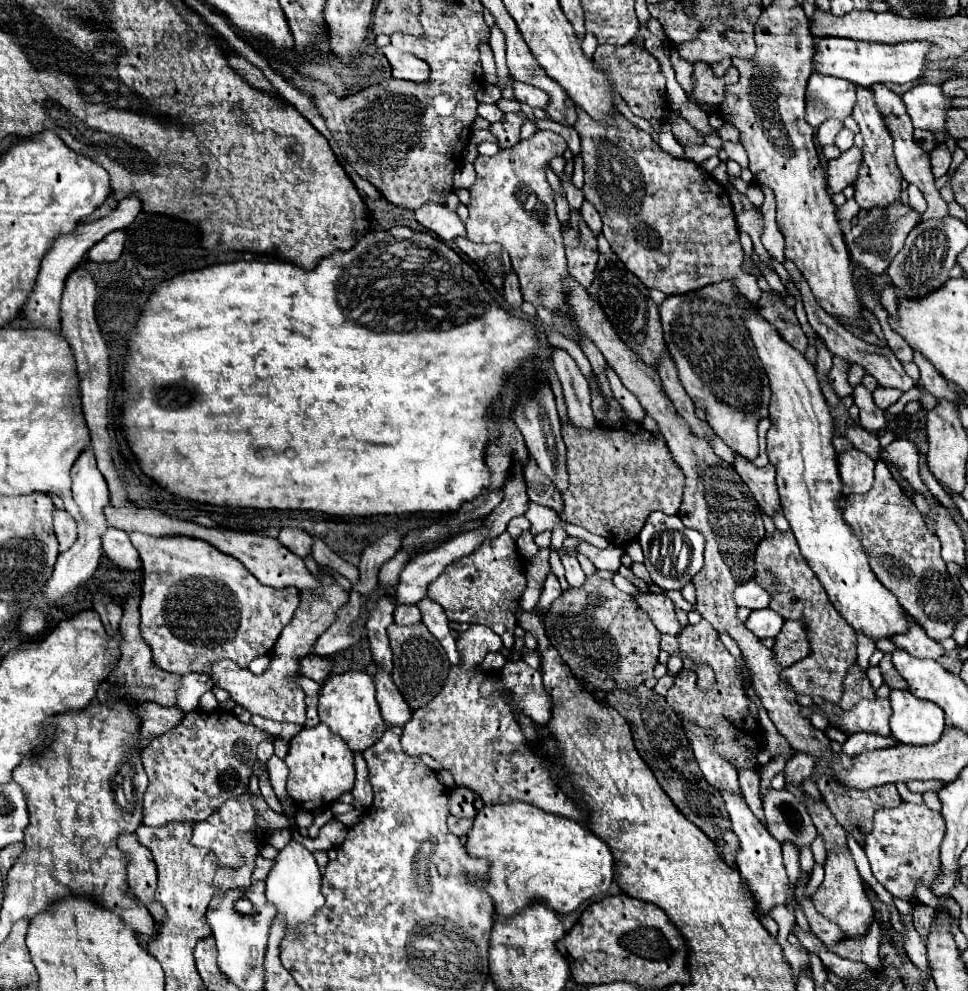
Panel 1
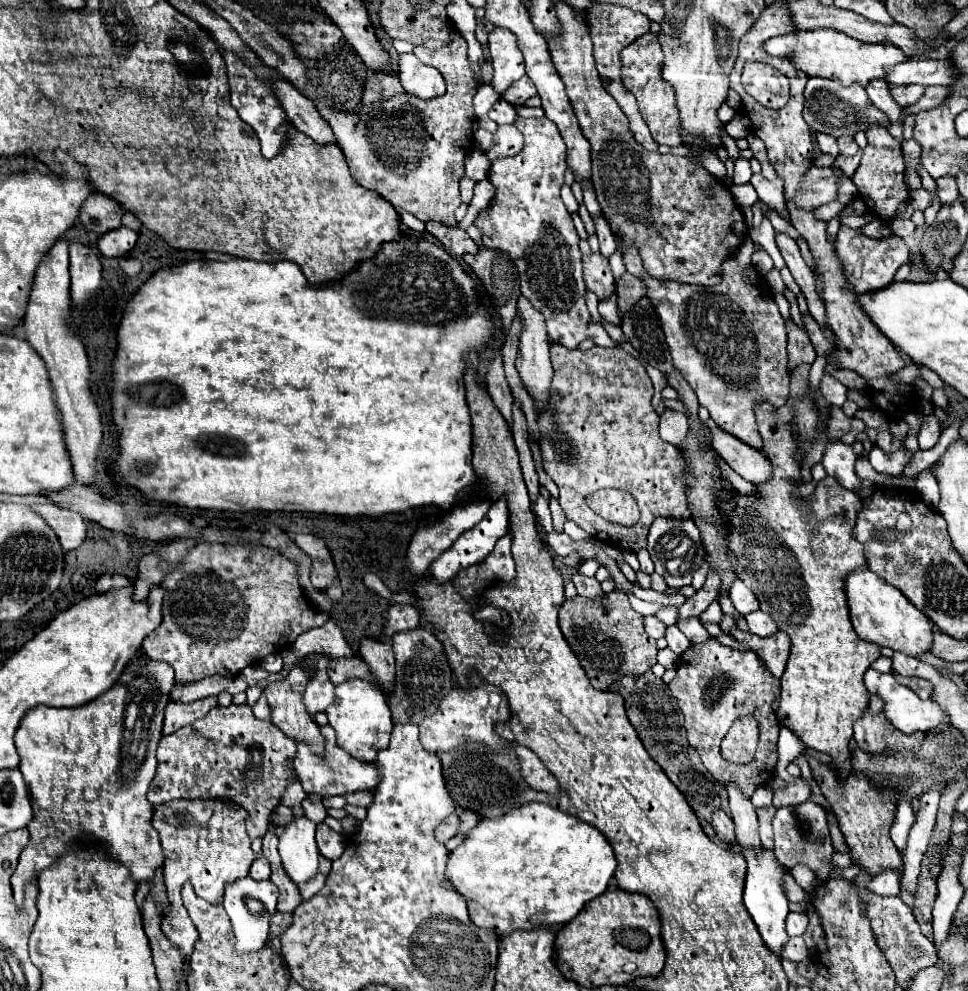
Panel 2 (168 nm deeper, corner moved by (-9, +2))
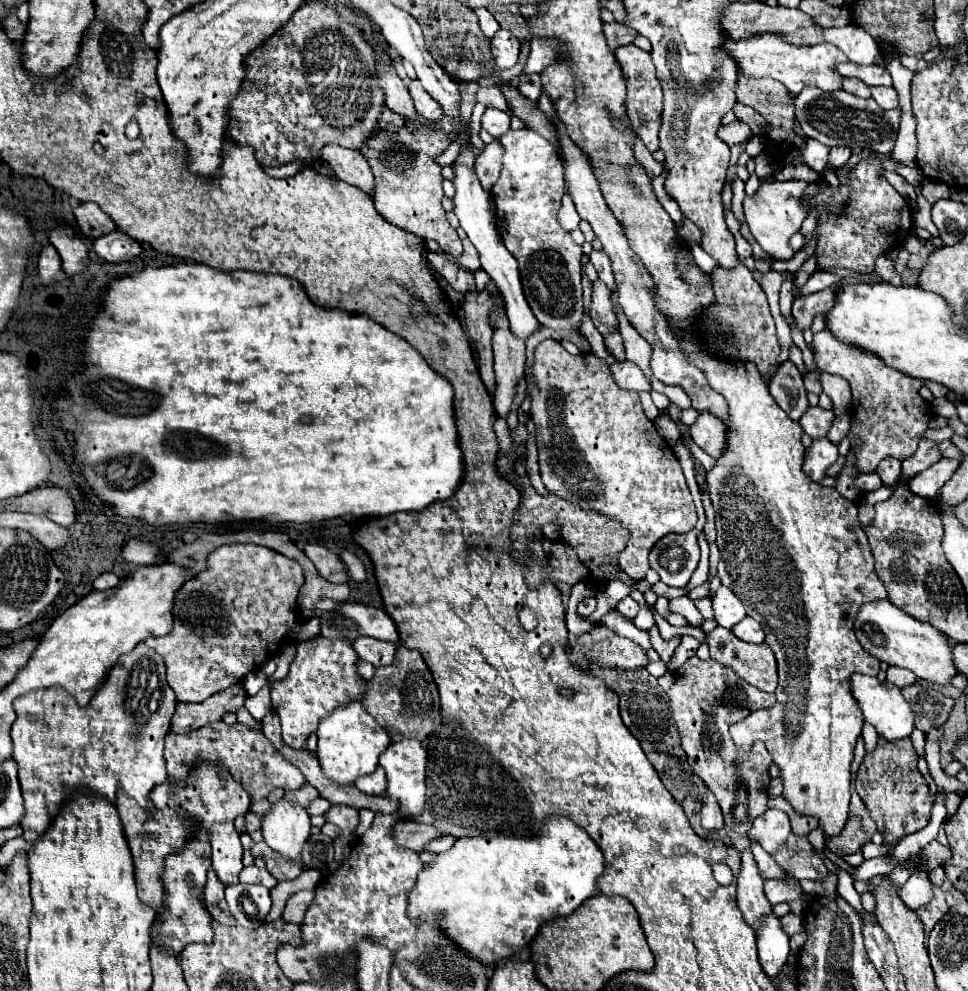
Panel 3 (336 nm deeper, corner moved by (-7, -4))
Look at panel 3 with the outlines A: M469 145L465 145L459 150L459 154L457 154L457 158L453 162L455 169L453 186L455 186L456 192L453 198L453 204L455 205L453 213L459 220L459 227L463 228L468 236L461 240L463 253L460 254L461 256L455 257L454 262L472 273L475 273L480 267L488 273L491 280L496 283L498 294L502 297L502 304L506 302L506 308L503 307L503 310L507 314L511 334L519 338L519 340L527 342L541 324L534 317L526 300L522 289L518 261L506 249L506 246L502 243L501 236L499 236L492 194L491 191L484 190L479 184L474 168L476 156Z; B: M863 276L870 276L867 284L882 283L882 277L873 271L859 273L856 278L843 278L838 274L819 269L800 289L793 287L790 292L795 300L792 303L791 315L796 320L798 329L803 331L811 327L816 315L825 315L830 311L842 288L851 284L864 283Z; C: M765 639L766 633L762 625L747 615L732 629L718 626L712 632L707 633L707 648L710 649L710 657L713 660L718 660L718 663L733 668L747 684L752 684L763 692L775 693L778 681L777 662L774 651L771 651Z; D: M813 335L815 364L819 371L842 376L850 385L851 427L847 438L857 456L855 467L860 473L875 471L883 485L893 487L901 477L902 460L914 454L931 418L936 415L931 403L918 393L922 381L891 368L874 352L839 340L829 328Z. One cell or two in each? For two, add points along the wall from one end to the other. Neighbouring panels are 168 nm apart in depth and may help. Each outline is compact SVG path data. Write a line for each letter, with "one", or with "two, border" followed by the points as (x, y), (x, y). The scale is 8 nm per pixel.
A: two, border (468, 237), (477, 251), (481, 266)
B: two, border (842, 277), (840, 281), (818, 291), (808, 295), (802, 294), (794, 298)
C: two, border (732, 629), (731, 631), (737, 637), (749, 643), (764, 643)
D: two, border (901, 461), (896, 457), (887, 455), (876, 466), (875, 471)

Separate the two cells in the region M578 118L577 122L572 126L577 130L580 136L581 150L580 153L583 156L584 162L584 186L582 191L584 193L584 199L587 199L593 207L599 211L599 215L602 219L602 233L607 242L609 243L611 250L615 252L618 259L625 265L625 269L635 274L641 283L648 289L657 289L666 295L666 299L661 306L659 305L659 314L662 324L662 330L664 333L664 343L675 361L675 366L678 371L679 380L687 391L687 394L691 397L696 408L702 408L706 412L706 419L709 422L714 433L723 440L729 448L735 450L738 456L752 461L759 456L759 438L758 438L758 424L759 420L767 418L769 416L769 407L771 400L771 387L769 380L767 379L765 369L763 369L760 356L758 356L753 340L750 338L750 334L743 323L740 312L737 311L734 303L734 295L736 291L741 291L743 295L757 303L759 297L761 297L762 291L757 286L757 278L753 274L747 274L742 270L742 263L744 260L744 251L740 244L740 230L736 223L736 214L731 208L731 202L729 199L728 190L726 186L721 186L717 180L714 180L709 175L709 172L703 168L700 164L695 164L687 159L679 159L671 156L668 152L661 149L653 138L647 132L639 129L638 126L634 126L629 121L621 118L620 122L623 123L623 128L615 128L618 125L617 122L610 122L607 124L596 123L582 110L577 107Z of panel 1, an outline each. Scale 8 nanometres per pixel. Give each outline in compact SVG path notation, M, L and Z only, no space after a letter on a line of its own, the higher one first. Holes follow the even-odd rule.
M577 107L577 112L577 122L572 127L581 139L584 199L599 211L603 236L625 269L635 274L648 289L657 289L666 296L686 294L714 283L732 281L748 300L757 303L762 291L757 286L758 277L742 270L744 251L726 186L711 178L700 164L671 156L655 144L647 132L624 118L620 120L623 128L615 128L617 122L596 123L582 108Z
M732 281L707 285L700 290L666 296L659 314L664 333L664 343L675 361L679 380L696 408L706 412L706 419L714 433L738 456L752 461L759 456L759 420L769 416L771 387L758 356L753 340L734 303L736 287Z

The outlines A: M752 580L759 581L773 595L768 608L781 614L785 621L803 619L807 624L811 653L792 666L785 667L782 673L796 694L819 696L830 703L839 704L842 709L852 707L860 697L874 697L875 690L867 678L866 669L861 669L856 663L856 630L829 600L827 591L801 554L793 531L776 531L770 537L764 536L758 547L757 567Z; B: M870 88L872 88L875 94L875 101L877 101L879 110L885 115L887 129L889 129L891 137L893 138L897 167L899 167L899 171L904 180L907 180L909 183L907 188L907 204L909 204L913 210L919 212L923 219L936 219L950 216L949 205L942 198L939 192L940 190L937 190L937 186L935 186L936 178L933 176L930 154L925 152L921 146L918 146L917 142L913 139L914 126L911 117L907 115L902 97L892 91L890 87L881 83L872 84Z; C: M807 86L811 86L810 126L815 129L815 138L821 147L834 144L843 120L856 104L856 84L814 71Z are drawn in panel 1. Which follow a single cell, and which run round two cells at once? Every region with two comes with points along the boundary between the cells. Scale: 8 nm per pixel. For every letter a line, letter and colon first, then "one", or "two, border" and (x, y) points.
A: two, border (855, 663), (846, 670), (846, 674), (842, 679), (839, 701), (836, 703)
B: two, border (909, 184), (912, 183), (924, 197), (926, 208), (921, 214)
C: two, border (842, 121), (830, 117), (815, 130)

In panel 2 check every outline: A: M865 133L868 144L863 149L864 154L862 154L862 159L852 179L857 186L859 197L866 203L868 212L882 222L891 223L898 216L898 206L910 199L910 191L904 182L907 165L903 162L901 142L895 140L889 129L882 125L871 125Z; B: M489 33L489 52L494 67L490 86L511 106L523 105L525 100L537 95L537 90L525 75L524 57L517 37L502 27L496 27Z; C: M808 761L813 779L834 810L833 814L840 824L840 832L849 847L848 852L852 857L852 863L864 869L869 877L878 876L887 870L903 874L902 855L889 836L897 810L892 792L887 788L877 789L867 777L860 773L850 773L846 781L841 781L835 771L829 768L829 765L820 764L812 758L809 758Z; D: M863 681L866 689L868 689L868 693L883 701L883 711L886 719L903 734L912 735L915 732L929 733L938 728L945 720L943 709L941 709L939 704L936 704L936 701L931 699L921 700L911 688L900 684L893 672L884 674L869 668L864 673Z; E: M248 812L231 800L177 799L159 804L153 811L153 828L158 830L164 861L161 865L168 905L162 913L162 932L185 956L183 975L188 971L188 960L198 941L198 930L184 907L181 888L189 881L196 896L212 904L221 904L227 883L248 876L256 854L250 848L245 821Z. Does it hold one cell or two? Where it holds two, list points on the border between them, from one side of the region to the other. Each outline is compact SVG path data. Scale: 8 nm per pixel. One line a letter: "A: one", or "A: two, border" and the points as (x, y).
A: one
B: two, border (525, 75), (515, 79), (500, 94)
C: one
D: one
E: one

